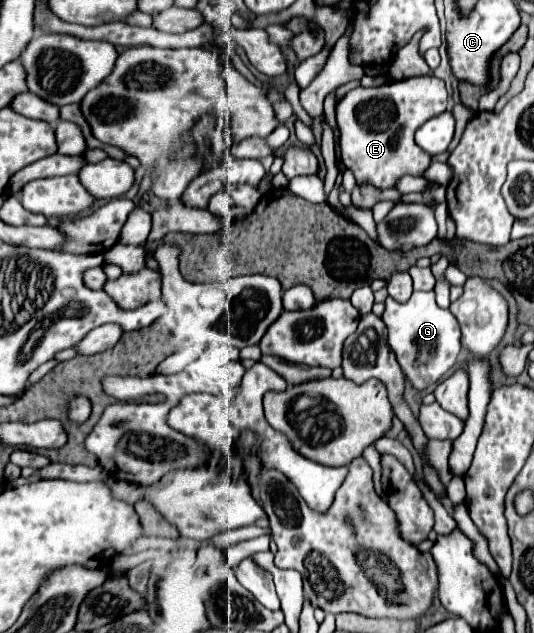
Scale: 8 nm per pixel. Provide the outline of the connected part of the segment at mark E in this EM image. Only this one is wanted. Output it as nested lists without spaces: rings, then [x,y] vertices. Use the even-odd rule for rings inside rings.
[[[432,75],[426,77],[412,77],[406,81],[390,81],[380,87],[356,87],[348,91],[338,103],[336,103],[336,119],[340,133],[340,145],[342,145],[342,163],[352,169],[356,181],[368,181],[378,189],[392,189],[394,183],[402,175],[422,175],[422,171],[430,165],[430,155],[424,153],[416,141],[414,133],[416,129],[428,121],[430,117],[436,117],[446,111],[446,87],[442,79],[436,79]]]

